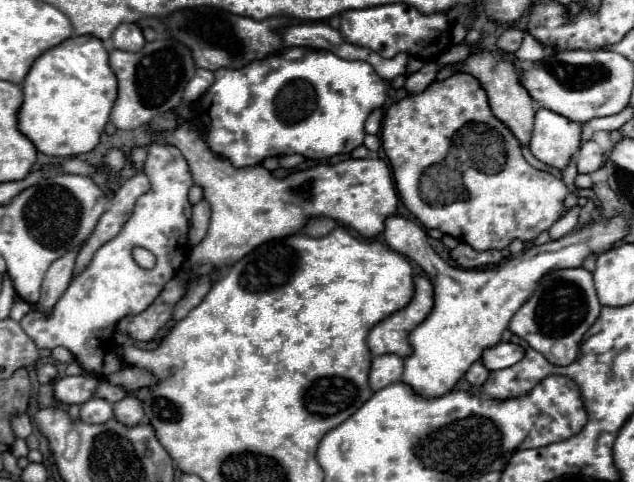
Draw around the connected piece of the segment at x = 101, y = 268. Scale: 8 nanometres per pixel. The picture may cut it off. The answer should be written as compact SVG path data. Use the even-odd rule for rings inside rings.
M151 143L143 173L149 177L151 187L137 199L133 215L123 225L119 235L105 243L95 253L89 267L71 279L69 287L47 315L41 309L31 309L21 319L21 327L39 349L65 347L75 355L77 363L85 371L99 373L99 377L105 377L115 385L123 385L127 393L153 385L155 379L137 367L121 363L115 349L95 349L95 339L111 337L111 329L121 317L145 311L181 269L183 259L189 257L191 249L187 239L191 225L191 203L187 195L193 185L189 163L181 157L181 151L175 145ZM137 245L149 249L157 257L153 269L141 269L133 261L131 249Z

